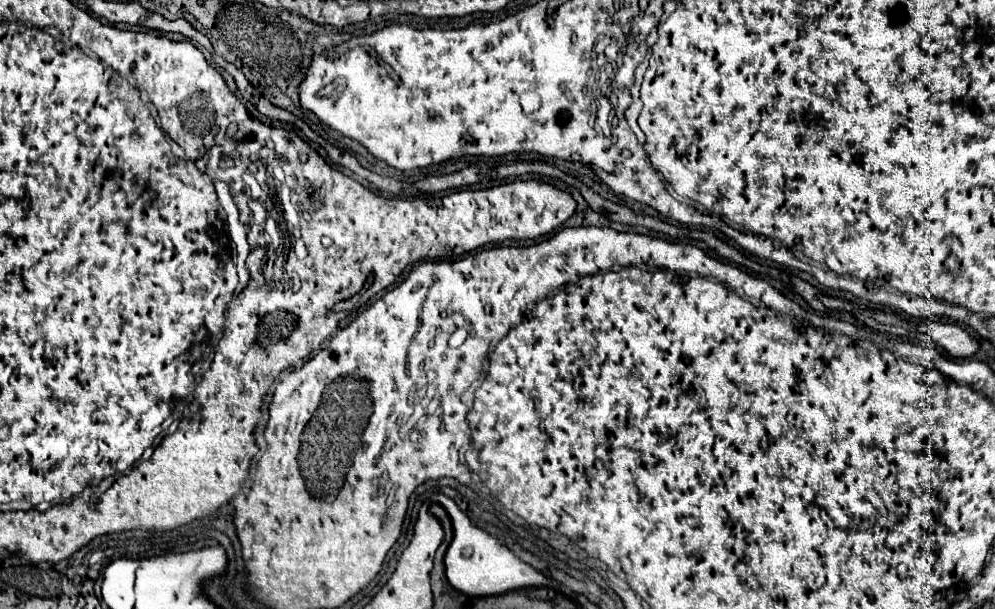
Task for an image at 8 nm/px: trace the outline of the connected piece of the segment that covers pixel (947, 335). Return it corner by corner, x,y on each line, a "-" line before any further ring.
927,322
917,328
919,334
927,334
935,344
943,346
953,358
969,358
979,350
979,342
959,324

